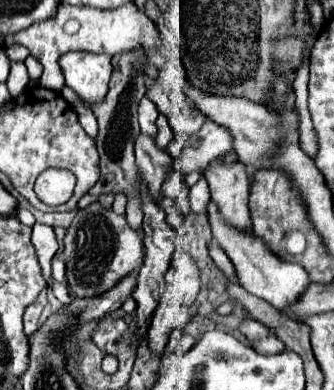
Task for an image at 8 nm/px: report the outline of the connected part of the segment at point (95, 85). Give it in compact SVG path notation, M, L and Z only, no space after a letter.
M67 52L61 56L65 84L87 104L103 102L109 90L111 56L89 52Z

